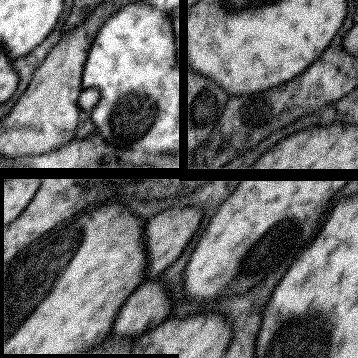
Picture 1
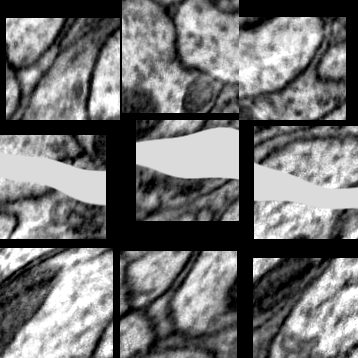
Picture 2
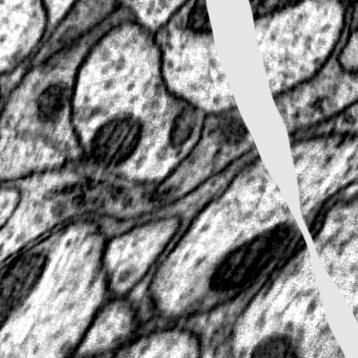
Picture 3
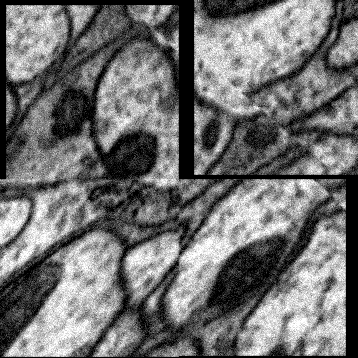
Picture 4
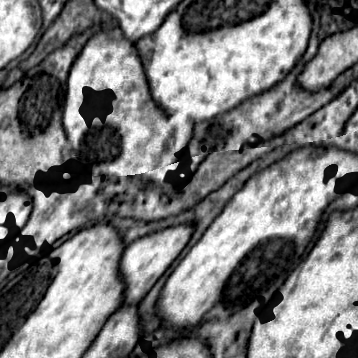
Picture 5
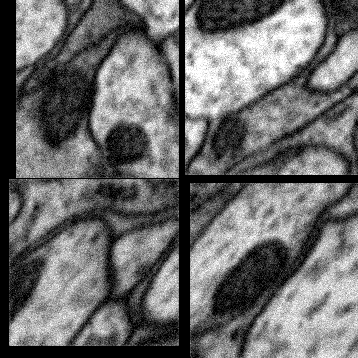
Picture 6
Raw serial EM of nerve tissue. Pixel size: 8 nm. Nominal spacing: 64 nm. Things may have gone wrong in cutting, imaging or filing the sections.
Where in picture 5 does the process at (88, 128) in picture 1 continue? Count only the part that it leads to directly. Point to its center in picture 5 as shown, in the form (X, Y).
(21, 141)

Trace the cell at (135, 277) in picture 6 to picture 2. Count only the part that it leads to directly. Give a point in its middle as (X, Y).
(149, 277)

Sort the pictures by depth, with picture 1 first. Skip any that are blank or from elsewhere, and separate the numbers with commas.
1, 2, 3, 4, 5, 6

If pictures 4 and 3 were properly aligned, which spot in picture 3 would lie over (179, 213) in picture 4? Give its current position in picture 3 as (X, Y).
(166, 212)

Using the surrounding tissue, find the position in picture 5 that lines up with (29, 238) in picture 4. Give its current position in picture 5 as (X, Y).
(35, 229)

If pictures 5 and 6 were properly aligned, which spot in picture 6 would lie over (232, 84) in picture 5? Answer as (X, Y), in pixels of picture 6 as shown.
(251, 78)

